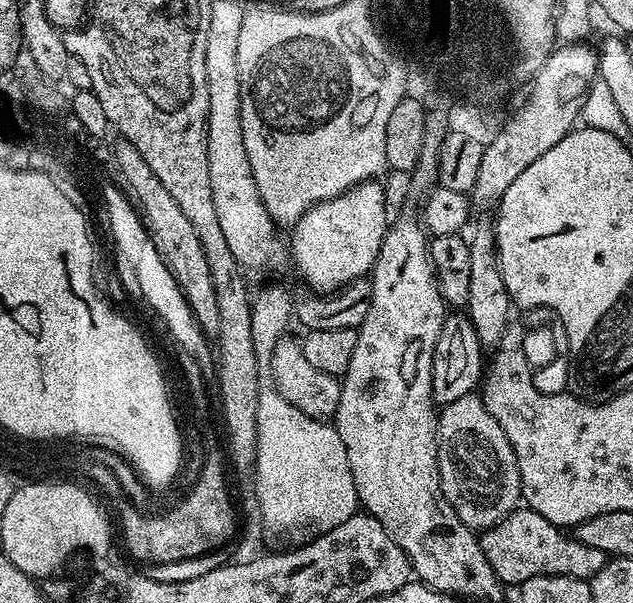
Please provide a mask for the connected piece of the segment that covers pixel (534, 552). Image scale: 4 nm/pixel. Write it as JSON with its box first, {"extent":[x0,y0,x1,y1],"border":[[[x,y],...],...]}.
{"extent":[479,506,607,586],"border":[[[528,506],[514,508],[498,524],[484,529],[479,539],[487,562],[491,562],[491,570],[495,570],[497,579],[505,586],[520,586],[527,578],[536,576],[574,576],[589,580],[603,570],[607,559],[603,550],[583,546],[576,535],[547,522],[543,514]]]}

